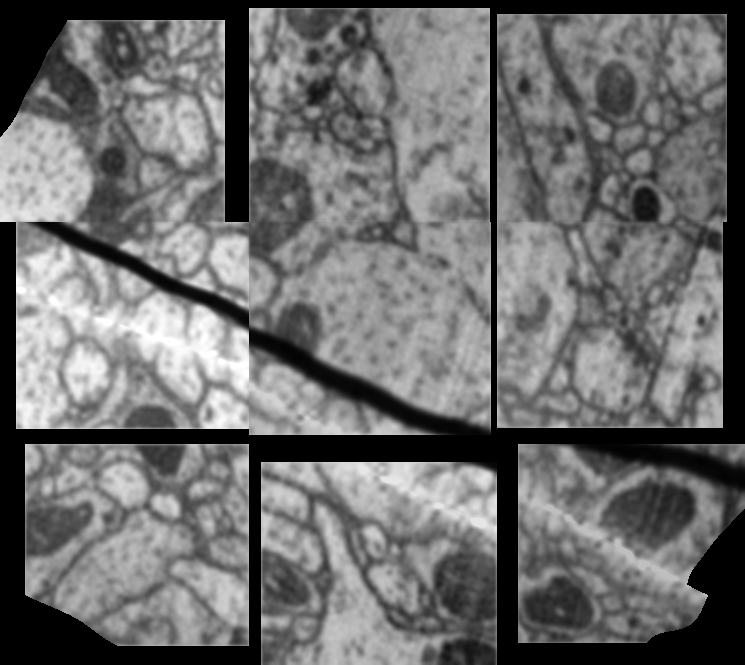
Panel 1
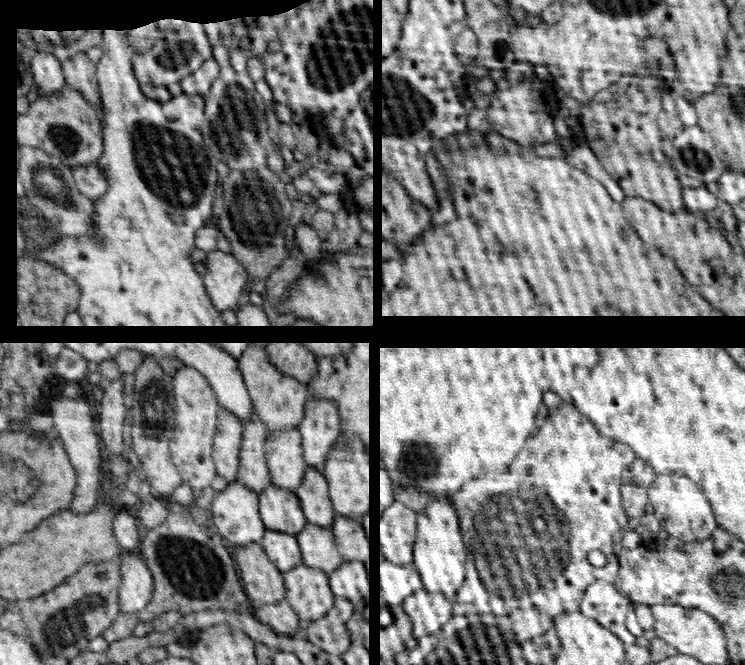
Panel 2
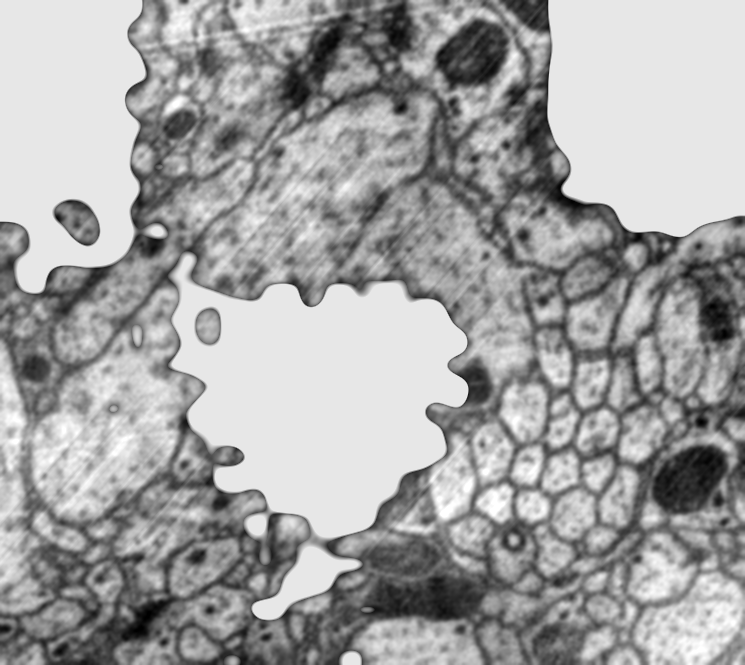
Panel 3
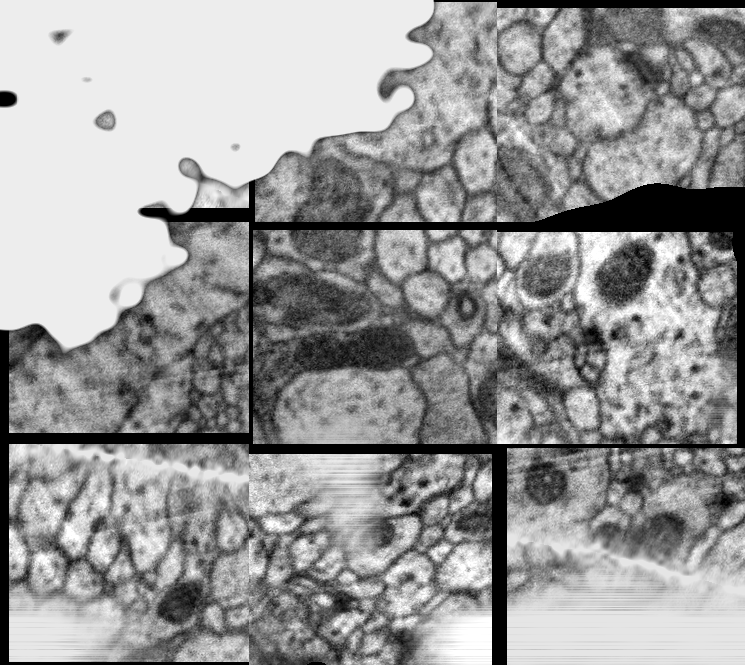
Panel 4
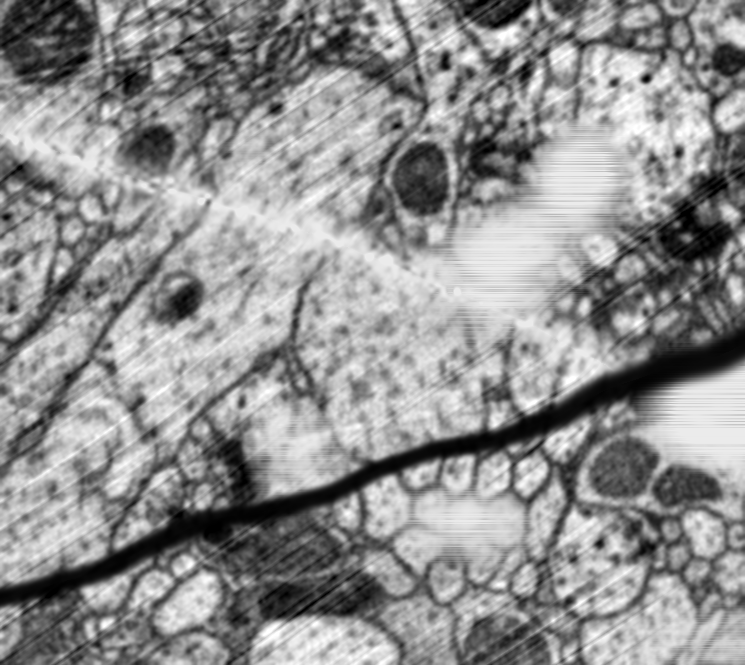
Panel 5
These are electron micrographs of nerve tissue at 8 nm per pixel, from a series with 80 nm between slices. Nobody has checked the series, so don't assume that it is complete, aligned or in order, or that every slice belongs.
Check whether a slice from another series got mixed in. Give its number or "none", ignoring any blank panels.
none

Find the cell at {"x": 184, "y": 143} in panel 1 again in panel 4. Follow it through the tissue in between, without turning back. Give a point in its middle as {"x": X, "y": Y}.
{"x": 474, "y": 566}

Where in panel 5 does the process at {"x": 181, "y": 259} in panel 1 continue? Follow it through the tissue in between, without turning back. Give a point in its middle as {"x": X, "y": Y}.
{"x": 418, "y": 547}

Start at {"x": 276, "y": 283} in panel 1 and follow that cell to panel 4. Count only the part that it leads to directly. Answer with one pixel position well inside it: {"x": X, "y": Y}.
{"x": 403, "y": 243}

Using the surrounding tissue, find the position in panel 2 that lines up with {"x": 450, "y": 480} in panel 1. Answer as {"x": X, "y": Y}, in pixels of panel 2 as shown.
{"x": 337, "y": 252}

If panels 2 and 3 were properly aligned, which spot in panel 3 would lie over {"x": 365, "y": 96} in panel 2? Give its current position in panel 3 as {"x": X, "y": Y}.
{"x": 511, "y": 34}

